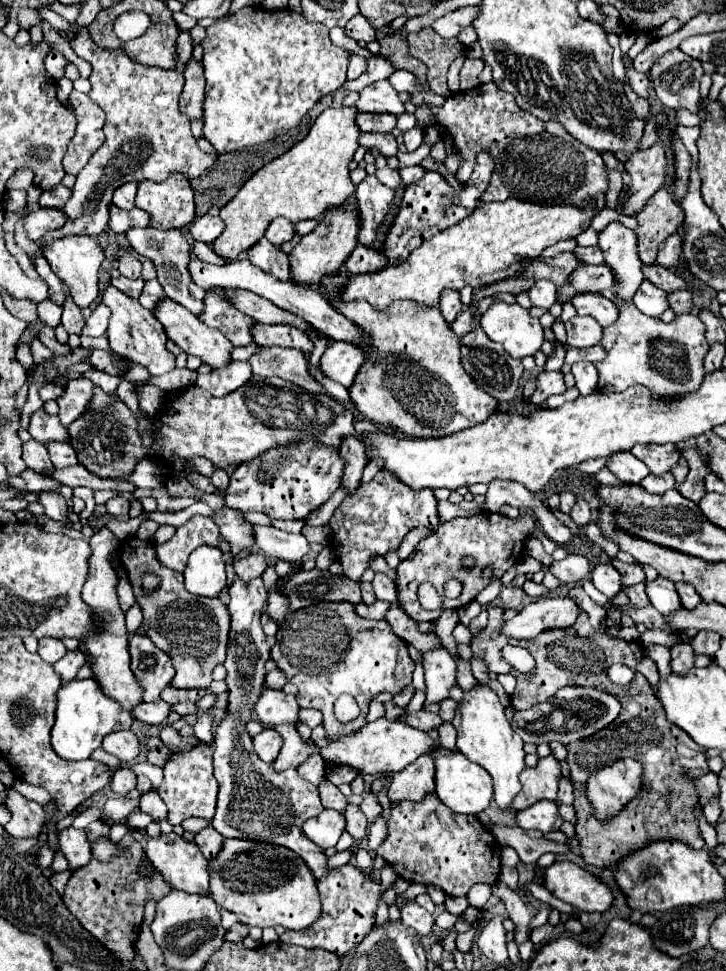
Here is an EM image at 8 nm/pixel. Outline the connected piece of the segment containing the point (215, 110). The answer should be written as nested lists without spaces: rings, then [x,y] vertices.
[[[241,8],[235,14],[229,14],[227,18],[217,20],[213,26],[207,28],[207,36],[203,40],[203,60],[201,60],[201,64],[203,64],[203,70],[205,70],[205,100],[203,100],[203,134],[205,134],[205,138],[215,146],[215,150],[219,154],[225,154],[225,152],[243,150],[243,148],[249,148],[249,146],[259,146],[267,140],[273,140],[275,136],[281,136],[281,134],[289,132],[291,128],[295,128],[301,122],[301,118],[313,108],[313,104],[317,100],[335,92],[347,80],[345,72],[347,72],[347,64],[349,64],[351,56],[353,54],[349,50],[339,48],[331,42],[329,30],[323,24],[309,22],[293,10],[283,10],[283,16],[271,16],[271,12],[267,12],[265,8]]]

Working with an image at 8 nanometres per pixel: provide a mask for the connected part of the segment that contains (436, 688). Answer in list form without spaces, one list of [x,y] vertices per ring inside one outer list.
[[[439,648],[435,652],[423,654],[423,668],[425,668],[425,706],[435,702],[441,702],[447,698],[449,688],[457,684],[455,680],[455,660],[445,650]]]

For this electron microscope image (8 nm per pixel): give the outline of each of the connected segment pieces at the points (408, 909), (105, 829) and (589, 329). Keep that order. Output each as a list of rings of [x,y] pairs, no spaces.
[[[413,900],[403,902],[403,906],[401,906],[401,922],[405,926],[409,926],[409,928],[415,928],[415,932],[419,936],[427,936],[431,932],[431,928],[433,928],[433,916]]]
[[[97,820],[97,822],[91,822],[85,830],[87,838],[101,838],[101,836],[109,836],[109,824],[105,820]]]
[[[575,316],[573,320],[565,322],[567,330],[567,344],[575,348],[587,348],[601,342],[603,328],[591,316]]]

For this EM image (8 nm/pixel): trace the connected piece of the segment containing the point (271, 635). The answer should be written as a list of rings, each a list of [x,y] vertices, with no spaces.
[[[263,608],[263,612],[261,612],[261,626],[265,630],[267,644],[272,647],[275,644],[275,632],[278,630],[278,625],[267,616],[267,608]]]

